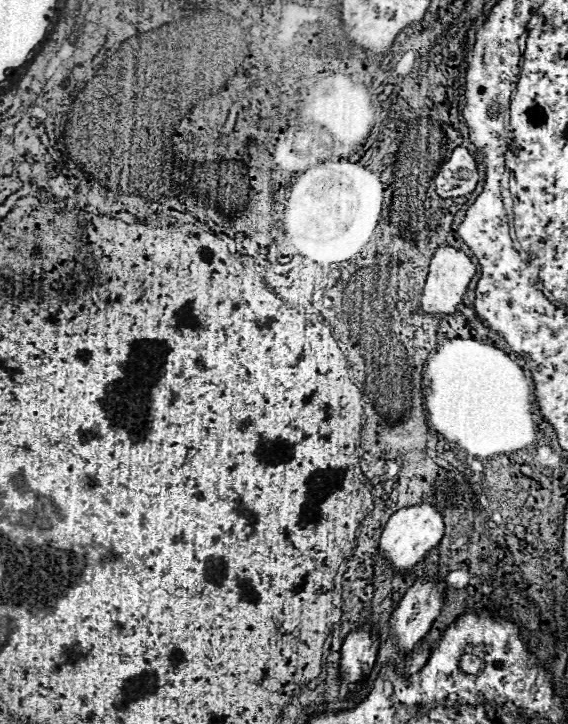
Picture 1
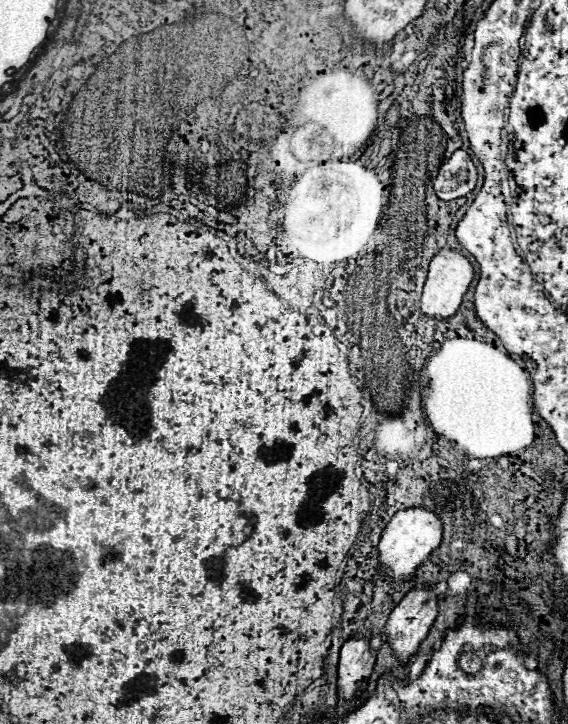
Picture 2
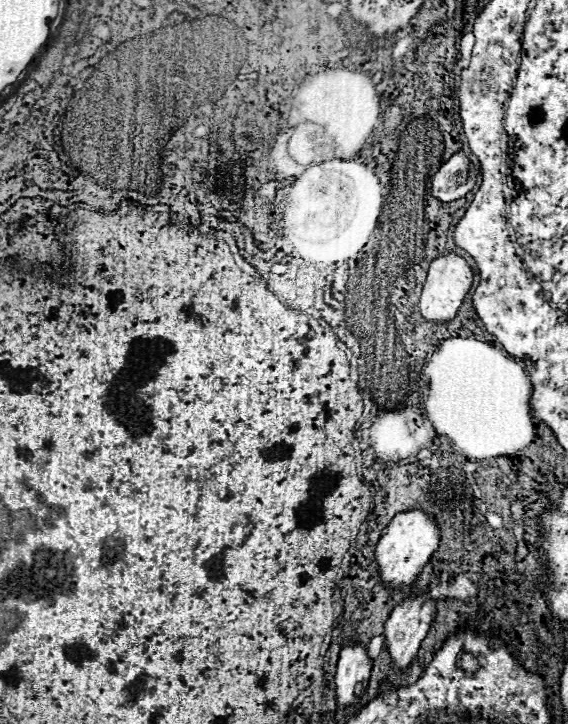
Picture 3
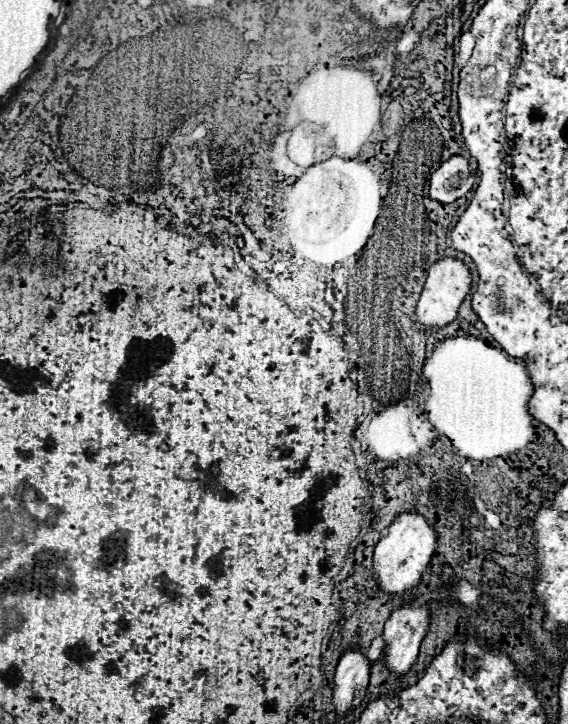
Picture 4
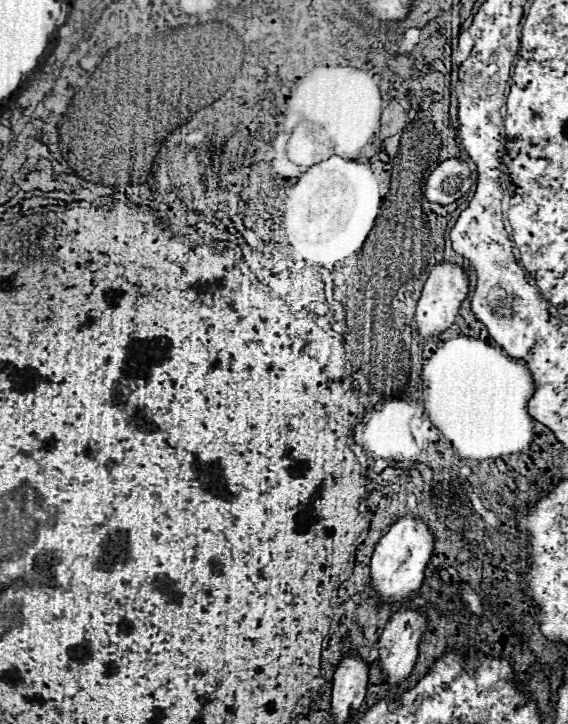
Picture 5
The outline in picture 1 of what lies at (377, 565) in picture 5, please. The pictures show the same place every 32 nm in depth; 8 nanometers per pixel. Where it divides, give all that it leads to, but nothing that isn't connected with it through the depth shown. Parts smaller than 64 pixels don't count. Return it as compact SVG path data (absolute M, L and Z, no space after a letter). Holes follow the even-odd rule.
M414 504L406 506L390 516L390 520L384 526L382 538L380 538L380 550L386 560L392 562L392 566L400 572L408 572L414 564L418 564L432 548L438 546L438 542L444 536L444 518L432 504Z

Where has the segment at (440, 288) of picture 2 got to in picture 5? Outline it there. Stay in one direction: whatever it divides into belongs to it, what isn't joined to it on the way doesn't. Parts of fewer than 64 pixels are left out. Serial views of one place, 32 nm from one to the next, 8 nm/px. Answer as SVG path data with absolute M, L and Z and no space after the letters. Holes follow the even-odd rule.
M440 262L430 268L428 280L424 284L424 290L418 300L418 308L416 308L416 322L418 322L418 330L424 340L430 340L432 336L444 332L448 326L454 324L460 304L468 294L468 284L470 284L468 272L454 262Z

